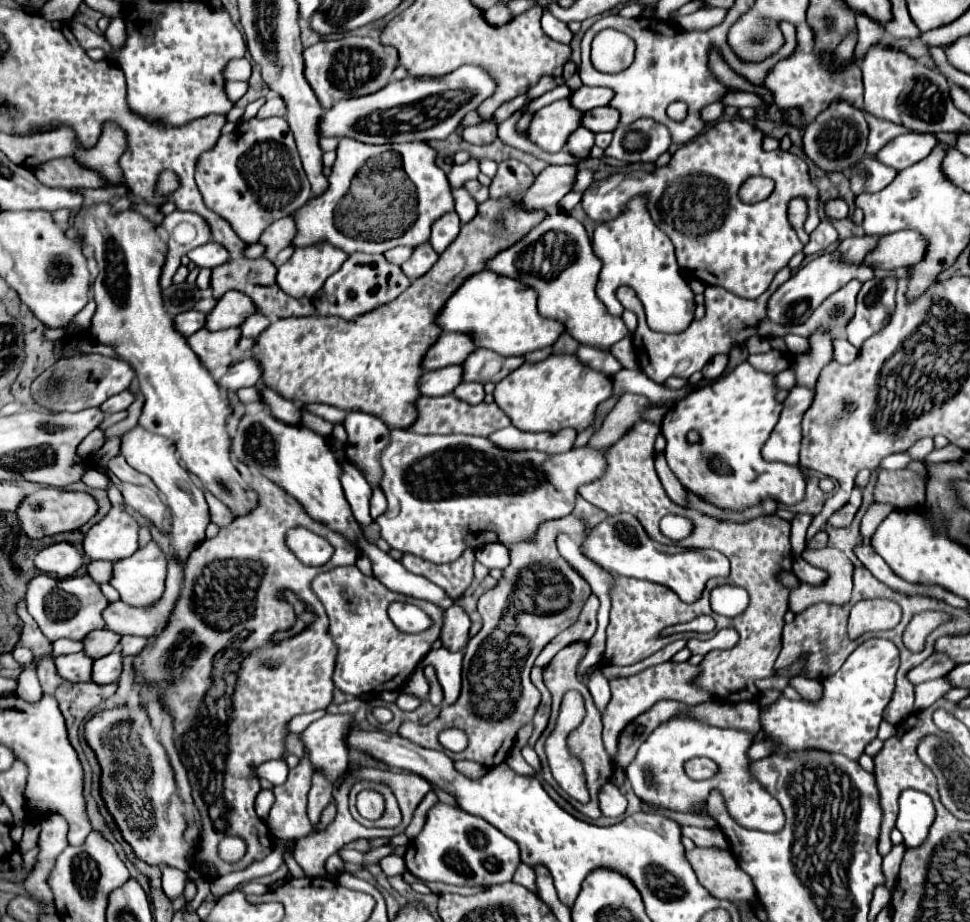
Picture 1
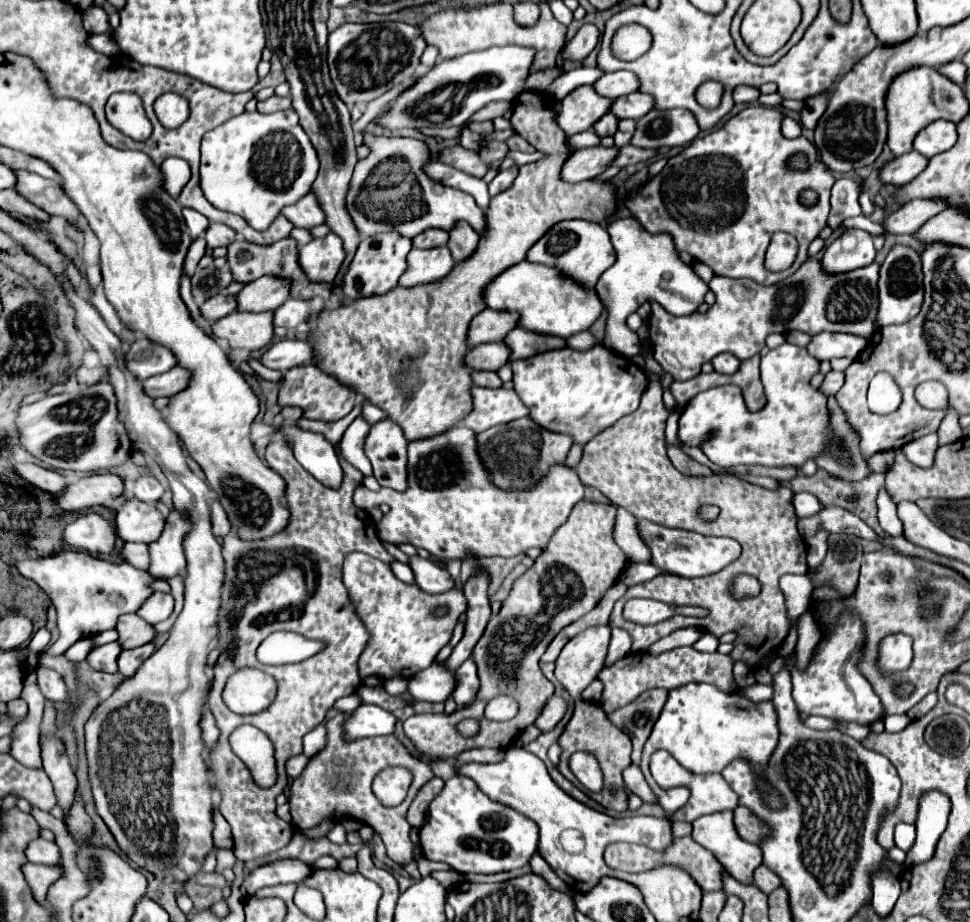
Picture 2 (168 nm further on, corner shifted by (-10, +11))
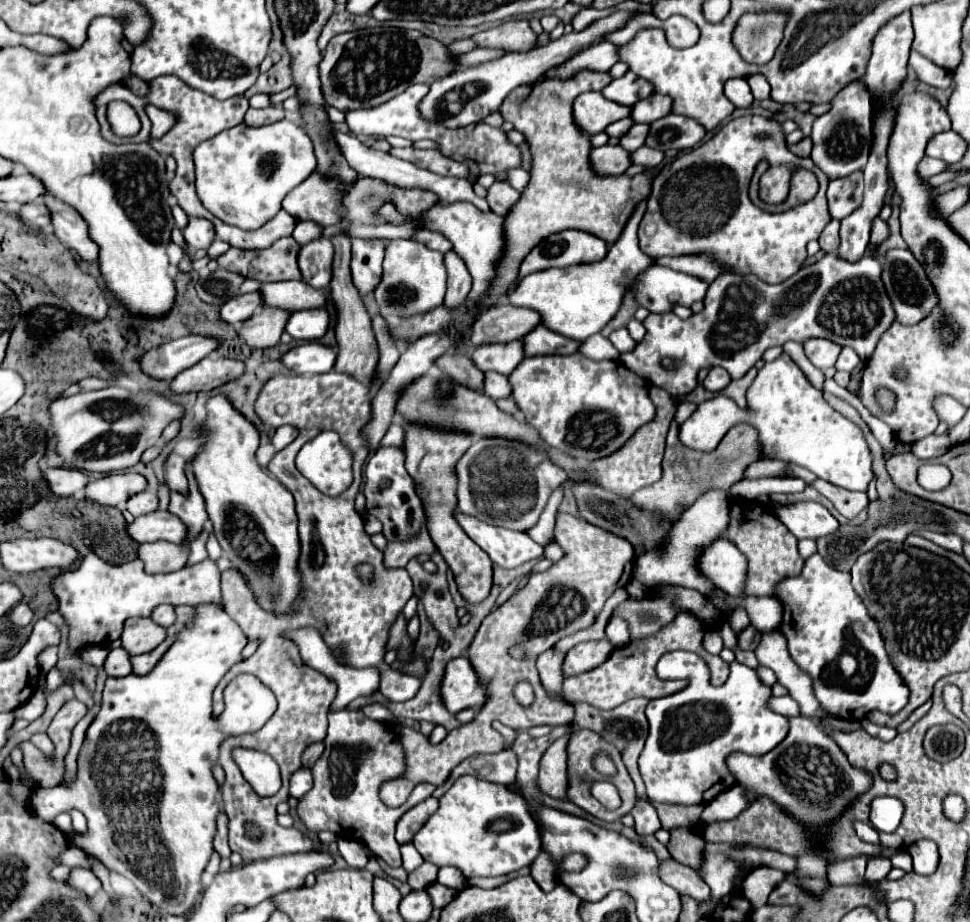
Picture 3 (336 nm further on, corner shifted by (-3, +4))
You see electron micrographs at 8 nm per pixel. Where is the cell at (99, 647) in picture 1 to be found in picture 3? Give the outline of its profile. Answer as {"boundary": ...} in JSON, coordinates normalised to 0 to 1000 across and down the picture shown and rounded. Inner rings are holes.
{"boundary":[[[133,670],[129,672],[125,696],[133,711],[149,709],[170,694],[170,681],[162,679],[156,670]]]}

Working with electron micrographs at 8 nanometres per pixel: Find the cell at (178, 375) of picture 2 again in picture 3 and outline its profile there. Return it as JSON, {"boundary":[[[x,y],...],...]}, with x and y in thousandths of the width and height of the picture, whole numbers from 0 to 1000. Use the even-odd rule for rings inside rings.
{"boundary":[[[209,388],[201,397],[185,403],[176,414],[174,423],[178,427],[193,427],[193,425],[215,425],[220,421],[226,421],[232,416],[238,408],[251,406],[253,395],[236,388],[215,390]]]}

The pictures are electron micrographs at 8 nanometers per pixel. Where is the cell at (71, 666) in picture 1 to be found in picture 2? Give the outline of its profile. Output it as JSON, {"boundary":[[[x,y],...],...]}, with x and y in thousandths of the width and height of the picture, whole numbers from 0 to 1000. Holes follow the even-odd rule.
{"boundary":[[[122,695],[118,697],[111,697],[111,700],[105,700],[105,702],[99,702],[93,710],[91,710],[91,719],[93,723],[101,726],[101,728],[109,728],[109,730],[120,730],[122,723],[120,723],[120,715],[124,710],[126,702]]]}

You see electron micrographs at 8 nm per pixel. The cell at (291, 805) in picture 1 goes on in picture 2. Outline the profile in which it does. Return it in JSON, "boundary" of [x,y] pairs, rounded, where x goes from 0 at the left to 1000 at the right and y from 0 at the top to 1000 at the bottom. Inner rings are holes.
{"boundary":[[[348,773],[336,784],[336,791],[338,791],[336,810],[328,819],[324,819],[315,830],[313,838],[301,847],[299,869],[297,869],[299,882],[301,882],[301,895],[309,899],[322,899],[336,888],[344,890],[344,888],[353,889],[356,885],[362,886],[365,890],[381,895],[394,908],[400,930],[412,938],[419,938],[427,932],[427,916],[421,908],[423,895],[419,890],[419,880],[427,869],[429,860],[433,858],[433,854],[441,849],[447,843],[447,838],[443,830],[425,821],[421,812],[406,797],[375,799],[365,804],[355,802],[353,786],[357,780],[359,780],[359,773]],[[406,830],[423,834],[427,841],[427,847],[423,851],[421,864],[410,875],[396,875],[384,860],[384,847],[394,834],[406,832]]]}

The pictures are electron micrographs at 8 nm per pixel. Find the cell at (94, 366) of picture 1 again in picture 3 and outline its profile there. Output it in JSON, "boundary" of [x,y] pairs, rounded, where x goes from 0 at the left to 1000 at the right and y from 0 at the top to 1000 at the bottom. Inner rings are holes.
{"boundary":[[[191,364],[172,373],[160,375],[145,386],[145,401],[160,412],[178,412],[187,401],[203,395],[215,386],[228,369],[211,364]]]}

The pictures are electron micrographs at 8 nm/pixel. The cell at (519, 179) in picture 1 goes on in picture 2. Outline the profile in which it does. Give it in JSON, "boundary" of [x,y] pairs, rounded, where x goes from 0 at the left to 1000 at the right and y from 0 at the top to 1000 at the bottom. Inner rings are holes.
{"boundary":[[[532,179],[532,181],[528,181],[528,183],[515,185],[515,188],[507,194],[507,198],[505,198],[505,211],[509,214],[509,211],[513,211],[513,209],[522,207],[522,205],[530,198],[532,190],[534,190],[534,179]]]}

